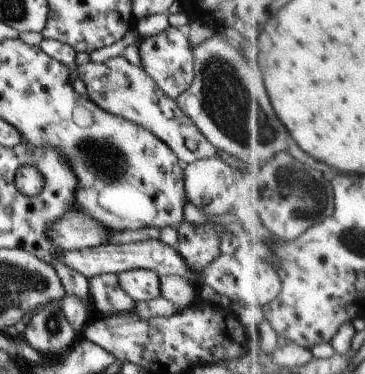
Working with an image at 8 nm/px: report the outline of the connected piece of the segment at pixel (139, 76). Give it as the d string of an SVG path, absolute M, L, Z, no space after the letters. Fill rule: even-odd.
M113 57L100 64L89 61L76 65L71 68L71 72L73 70L80 74L79 78L86 84L87 94L96 106L152 132L178 156L182 165L217 156L218 150L204 138L200 130L194 126L194 122L180 110L177 101L170 98L142 67L131 64L124 57Z

